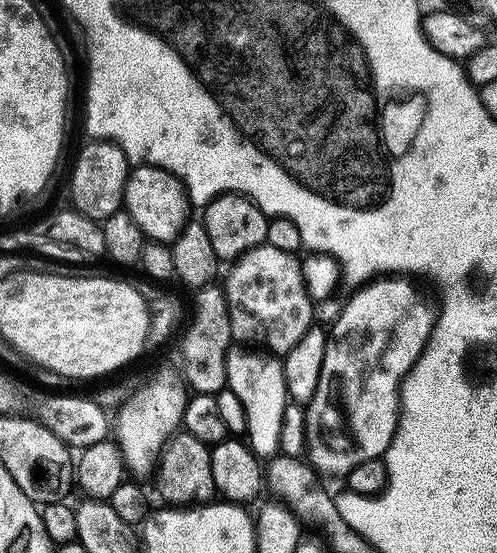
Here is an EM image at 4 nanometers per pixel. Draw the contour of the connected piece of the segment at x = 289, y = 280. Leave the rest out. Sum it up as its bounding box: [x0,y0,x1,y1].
[226,242,314,354]

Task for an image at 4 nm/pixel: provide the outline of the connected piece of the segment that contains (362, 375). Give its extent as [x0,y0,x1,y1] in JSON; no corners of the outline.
[306,274,437,477]

